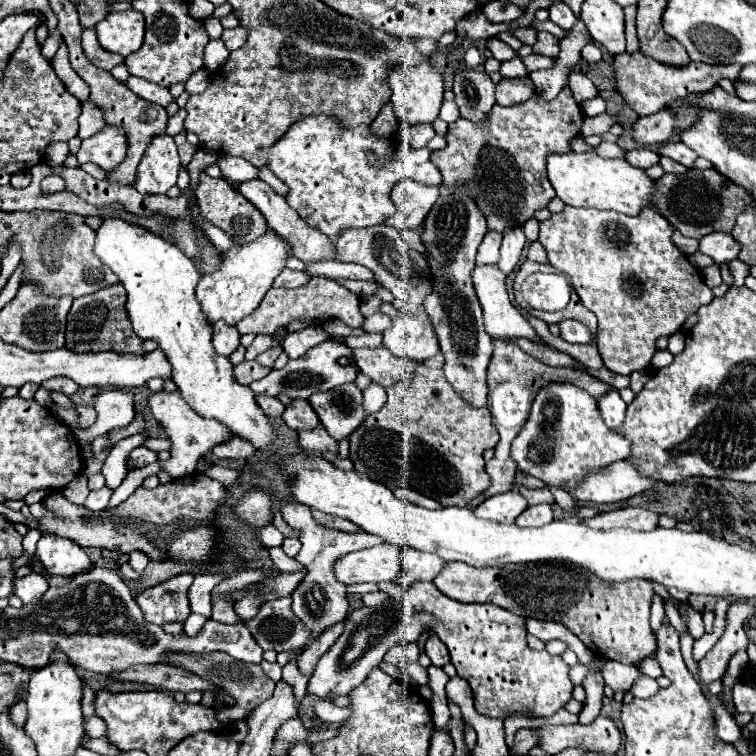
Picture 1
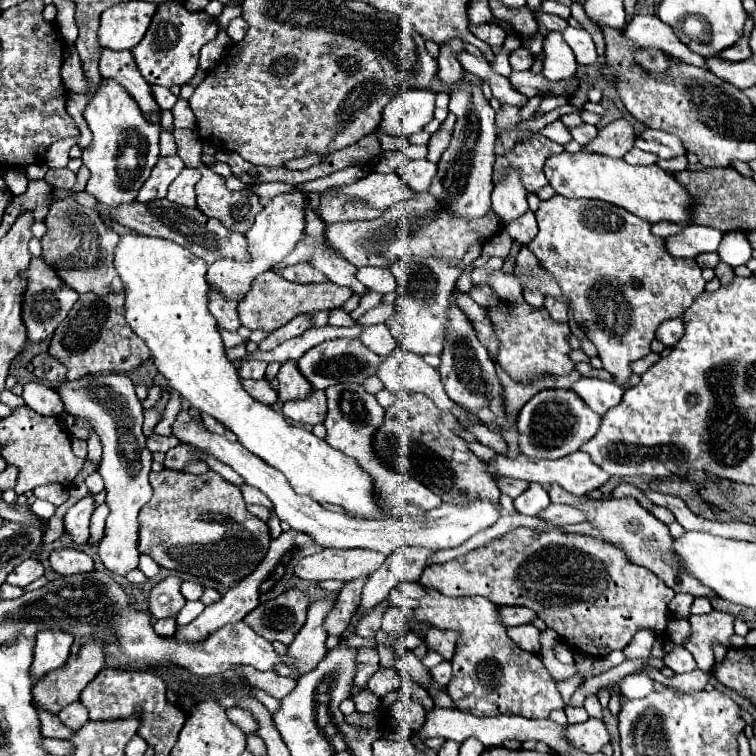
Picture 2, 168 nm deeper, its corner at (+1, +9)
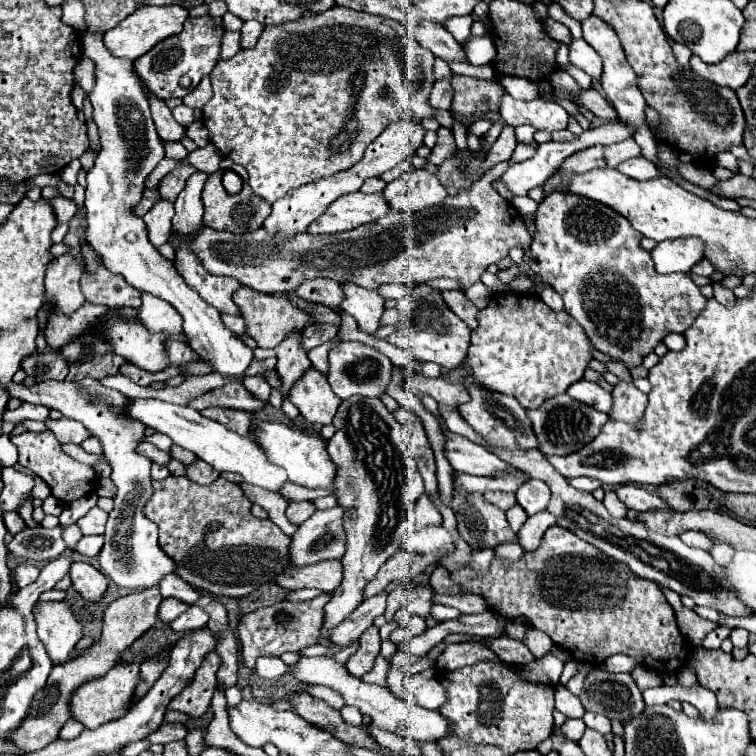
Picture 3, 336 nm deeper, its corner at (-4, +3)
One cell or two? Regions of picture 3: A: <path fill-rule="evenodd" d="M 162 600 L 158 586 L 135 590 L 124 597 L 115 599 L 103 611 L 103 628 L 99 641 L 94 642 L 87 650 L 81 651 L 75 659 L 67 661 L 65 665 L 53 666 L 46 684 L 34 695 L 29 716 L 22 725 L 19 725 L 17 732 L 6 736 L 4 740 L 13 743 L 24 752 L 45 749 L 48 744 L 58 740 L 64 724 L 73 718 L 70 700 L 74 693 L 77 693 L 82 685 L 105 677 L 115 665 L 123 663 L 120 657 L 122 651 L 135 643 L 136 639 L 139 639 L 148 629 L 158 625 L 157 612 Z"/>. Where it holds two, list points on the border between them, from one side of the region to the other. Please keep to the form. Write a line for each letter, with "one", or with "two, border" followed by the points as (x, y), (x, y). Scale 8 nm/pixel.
A: one

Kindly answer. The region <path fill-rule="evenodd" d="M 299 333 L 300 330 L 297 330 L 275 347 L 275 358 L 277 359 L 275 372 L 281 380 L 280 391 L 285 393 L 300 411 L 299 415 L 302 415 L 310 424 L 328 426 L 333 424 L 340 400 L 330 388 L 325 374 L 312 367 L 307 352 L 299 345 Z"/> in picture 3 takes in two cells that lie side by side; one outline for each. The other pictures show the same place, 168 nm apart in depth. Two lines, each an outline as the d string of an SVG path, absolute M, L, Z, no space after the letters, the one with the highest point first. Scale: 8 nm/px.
M297 330L275 347L277 359L275 372L281 380L280 391L286 396L292 392L295 383L312 367L307 352L299 345L299 333L300 330Z
M310 367L297 381L287 398L298 408L299 415L310 424L328 426L333 424L339 398L328 384L327 377Z

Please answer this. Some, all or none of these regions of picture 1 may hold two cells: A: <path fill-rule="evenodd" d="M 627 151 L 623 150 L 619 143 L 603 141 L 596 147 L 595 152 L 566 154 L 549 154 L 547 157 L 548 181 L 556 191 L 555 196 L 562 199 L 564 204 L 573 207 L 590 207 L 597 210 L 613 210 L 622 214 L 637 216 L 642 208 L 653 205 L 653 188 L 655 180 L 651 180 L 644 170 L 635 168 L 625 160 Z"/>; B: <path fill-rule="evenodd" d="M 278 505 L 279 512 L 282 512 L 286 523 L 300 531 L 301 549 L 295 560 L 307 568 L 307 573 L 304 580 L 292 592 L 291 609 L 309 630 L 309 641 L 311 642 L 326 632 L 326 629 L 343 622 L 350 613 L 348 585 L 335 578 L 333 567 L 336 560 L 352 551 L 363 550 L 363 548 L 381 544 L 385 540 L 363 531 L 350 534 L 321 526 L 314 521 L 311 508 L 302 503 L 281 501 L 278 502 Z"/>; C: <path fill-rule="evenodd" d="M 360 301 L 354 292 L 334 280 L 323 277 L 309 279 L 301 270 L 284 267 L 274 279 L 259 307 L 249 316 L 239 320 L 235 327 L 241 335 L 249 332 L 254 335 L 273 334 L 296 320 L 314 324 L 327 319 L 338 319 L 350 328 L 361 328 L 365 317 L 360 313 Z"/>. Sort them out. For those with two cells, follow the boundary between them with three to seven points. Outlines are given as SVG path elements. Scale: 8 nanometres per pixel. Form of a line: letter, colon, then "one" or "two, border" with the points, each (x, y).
A: two, border (595, 150), (600, 156), (606, 158), (624, 159)
B: one
C: two, border (309, 279), (306, 283), (295, 288), (272, 287)

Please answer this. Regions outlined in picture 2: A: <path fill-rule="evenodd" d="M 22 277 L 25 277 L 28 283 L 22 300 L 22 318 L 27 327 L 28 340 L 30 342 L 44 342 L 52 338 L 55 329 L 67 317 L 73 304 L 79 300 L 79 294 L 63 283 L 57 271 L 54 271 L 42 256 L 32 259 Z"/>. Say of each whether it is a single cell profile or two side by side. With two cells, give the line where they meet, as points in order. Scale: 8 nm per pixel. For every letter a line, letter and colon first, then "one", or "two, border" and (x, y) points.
A: one

